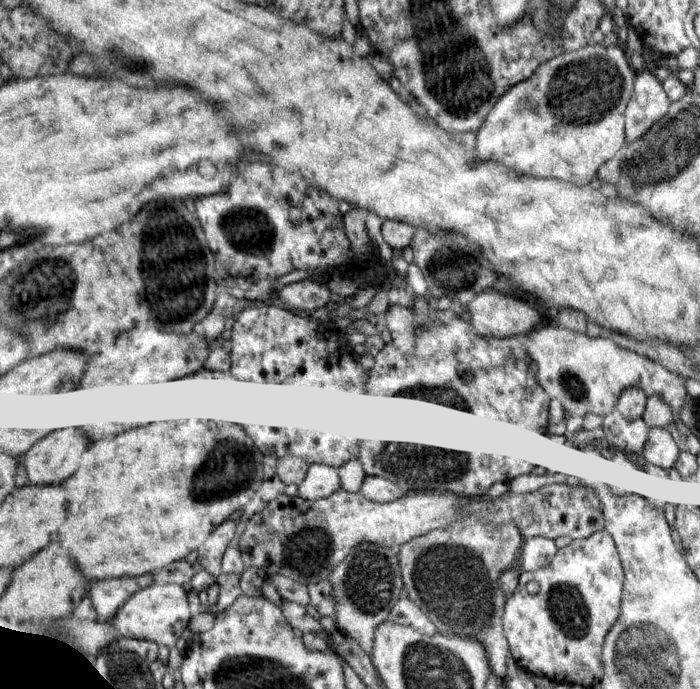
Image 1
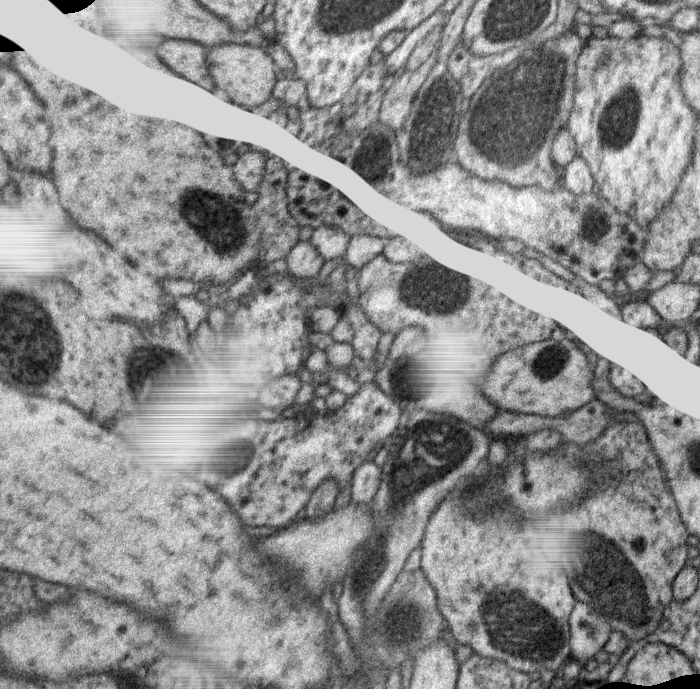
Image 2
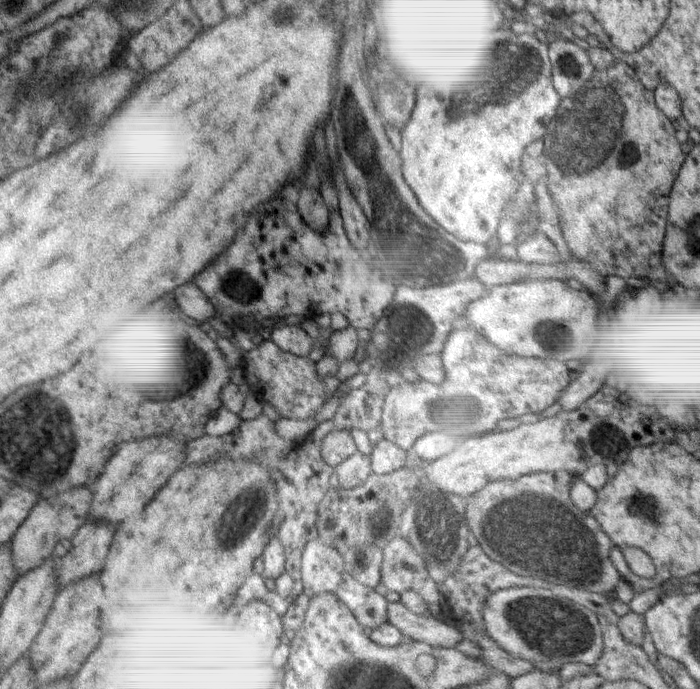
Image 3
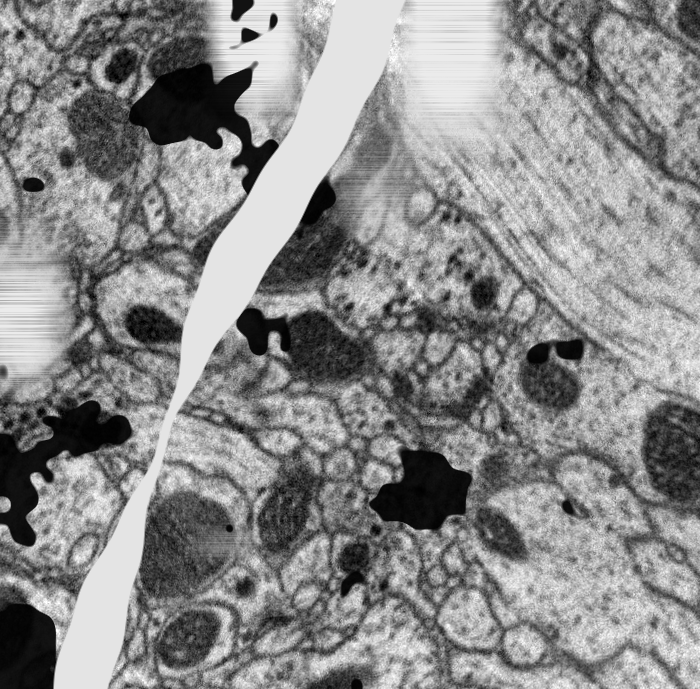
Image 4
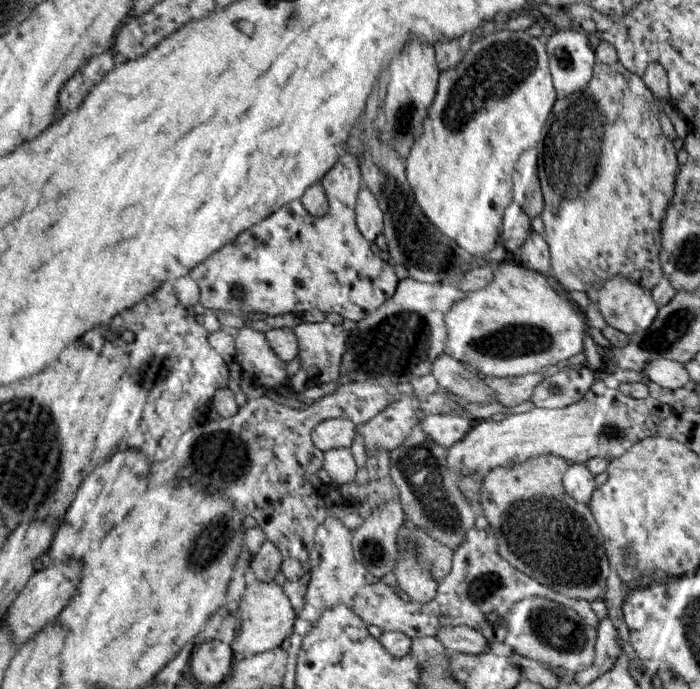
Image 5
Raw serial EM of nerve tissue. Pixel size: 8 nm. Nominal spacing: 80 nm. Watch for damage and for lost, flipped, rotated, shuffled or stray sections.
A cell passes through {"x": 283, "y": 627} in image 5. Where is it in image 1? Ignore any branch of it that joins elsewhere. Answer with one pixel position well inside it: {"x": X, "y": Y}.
{"x": 161, "y": 615}

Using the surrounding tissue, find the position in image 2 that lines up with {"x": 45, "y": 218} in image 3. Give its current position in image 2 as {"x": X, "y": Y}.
{"x": 54, "y": 536}

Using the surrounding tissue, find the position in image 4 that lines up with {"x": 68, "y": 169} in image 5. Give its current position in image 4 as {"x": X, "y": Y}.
{"x": 619, "y": 192}

